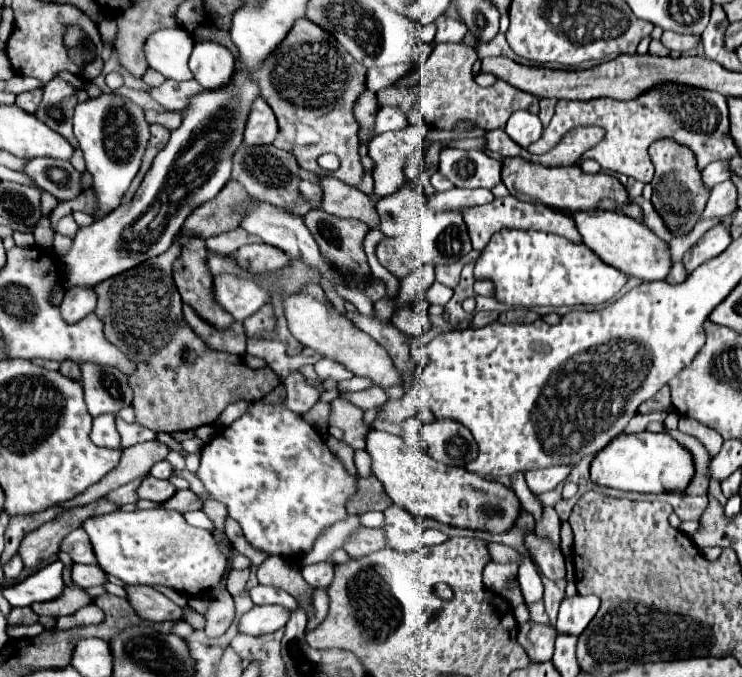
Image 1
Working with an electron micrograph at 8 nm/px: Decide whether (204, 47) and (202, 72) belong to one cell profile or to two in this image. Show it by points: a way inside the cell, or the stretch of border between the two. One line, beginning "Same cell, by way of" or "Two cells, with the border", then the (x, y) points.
Same cell, by way of (206, 60)

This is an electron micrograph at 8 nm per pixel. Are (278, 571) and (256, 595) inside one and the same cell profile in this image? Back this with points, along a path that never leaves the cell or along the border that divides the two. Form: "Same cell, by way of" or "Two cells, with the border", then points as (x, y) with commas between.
Two cells, with the border (260, 583), (264, 585), (273, 585), (277, 588), (285, 589), (289, 594), (291, 594), (291, 596), (294, 596), (297, 599)

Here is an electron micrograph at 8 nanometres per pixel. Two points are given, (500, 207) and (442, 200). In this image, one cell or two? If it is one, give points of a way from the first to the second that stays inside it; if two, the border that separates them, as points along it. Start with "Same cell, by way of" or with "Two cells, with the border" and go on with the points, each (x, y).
Two cells, with the border (460, 211), (460, 209), (463, 209), (464, 207), (475, 207), (482, 206), (483, 204), (488, 204), (489, 202), (492, 202), (495, 198)

